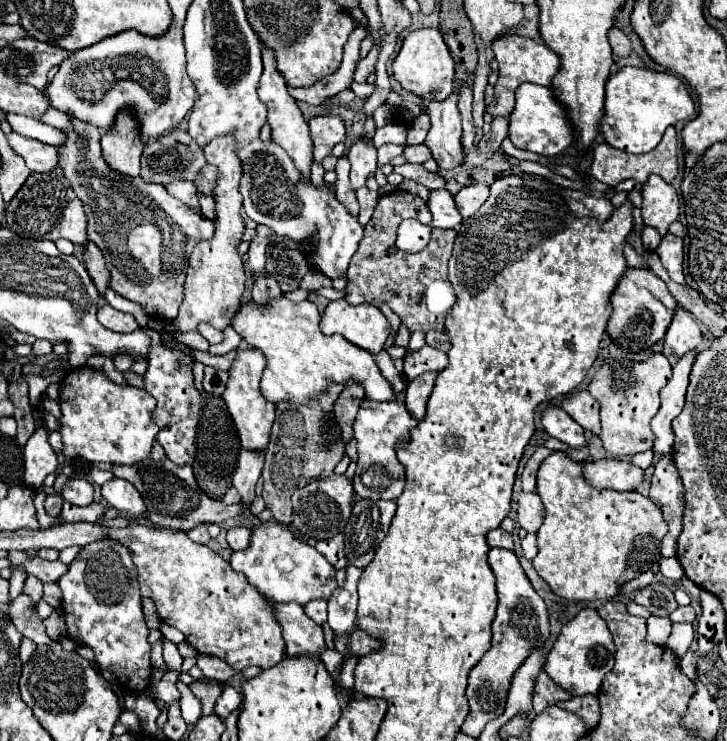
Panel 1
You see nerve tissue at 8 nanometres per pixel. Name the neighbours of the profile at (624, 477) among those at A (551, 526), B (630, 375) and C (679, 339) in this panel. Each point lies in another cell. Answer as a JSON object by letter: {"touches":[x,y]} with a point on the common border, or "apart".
{"A":{"touches":[602,487]},"B":{"touches":[619,458]},"C":"apart"}

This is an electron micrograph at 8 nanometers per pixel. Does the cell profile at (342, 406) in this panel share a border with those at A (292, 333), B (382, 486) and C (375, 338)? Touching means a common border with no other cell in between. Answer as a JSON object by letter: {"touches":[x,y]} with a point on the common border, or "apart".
{"A":{"touches":[359,385]},"B":{"touches":[355,417]},"C":"apart"}

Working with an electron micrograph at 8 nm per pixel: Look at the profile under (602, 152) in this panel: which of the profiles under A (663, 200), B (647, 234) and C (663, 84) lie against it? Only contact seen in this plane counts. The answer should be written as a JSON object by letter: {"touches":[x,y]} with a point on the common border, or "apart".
{"A":{"touches":[658,176]},"B":"apart","C":{"touches":[638,154]}}

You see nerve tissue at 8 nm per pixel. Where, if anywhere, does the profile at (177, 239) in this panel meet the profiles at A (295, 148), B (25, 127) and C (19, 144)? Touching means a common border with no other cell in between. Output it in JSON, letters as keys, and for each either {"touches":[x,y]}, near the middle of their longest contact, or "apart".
{"A":"apart","B":{"touches":[65,140]},"C":{"touches":[60,156]}}

